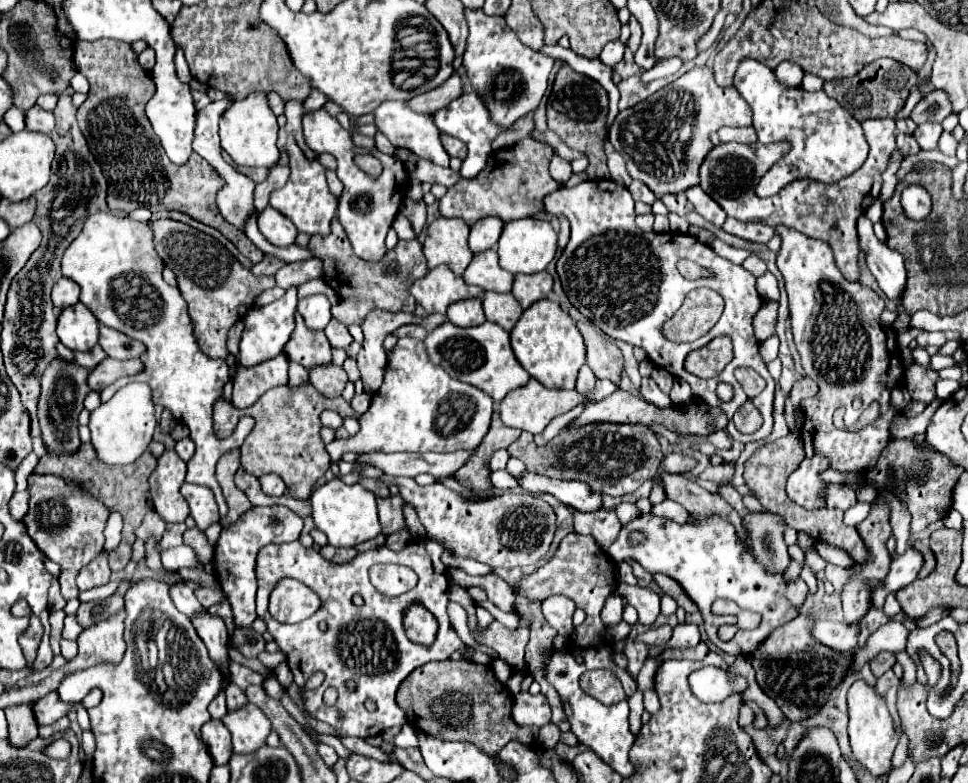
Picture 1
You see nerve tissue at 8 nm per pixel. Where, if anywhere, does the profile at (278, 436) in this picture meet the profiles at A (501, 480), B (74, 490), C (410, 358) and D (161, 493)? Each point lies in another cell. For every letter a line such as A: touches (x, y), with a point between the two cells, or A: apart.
A: apart
B: apart
C: touches (327, 453)
D: apart

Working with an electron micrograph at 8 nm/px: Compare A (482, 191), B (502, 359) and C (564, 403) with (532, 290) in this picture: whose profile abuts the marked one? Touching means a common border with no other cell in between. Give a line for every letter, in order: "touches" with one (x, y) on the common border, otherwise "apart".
A: apart
B: apart
C: apart

